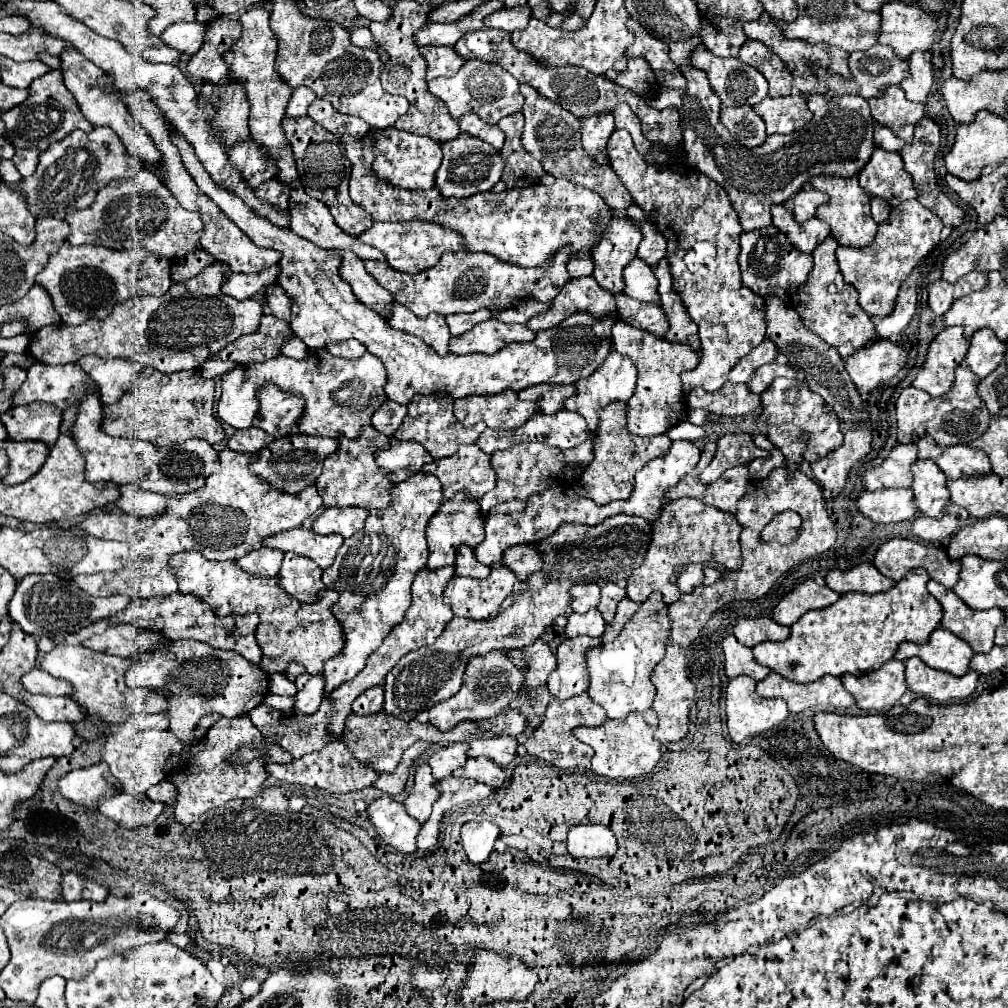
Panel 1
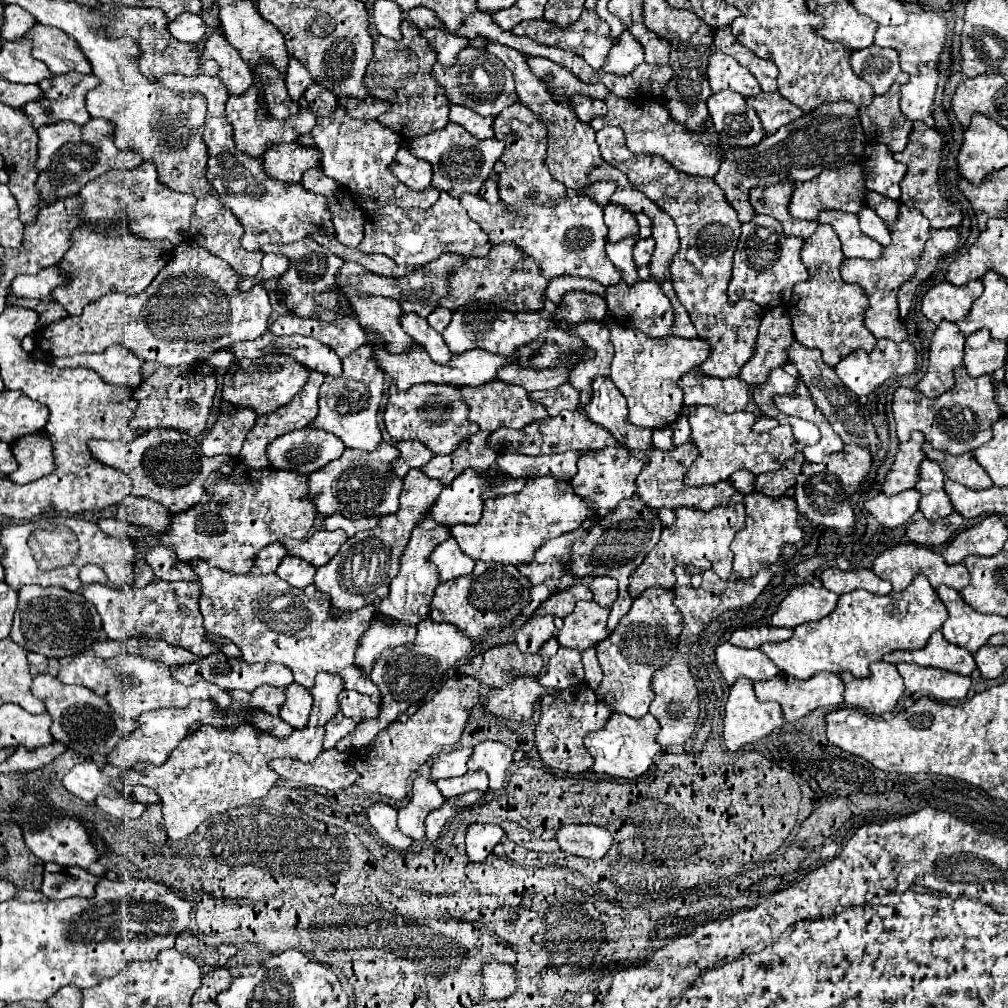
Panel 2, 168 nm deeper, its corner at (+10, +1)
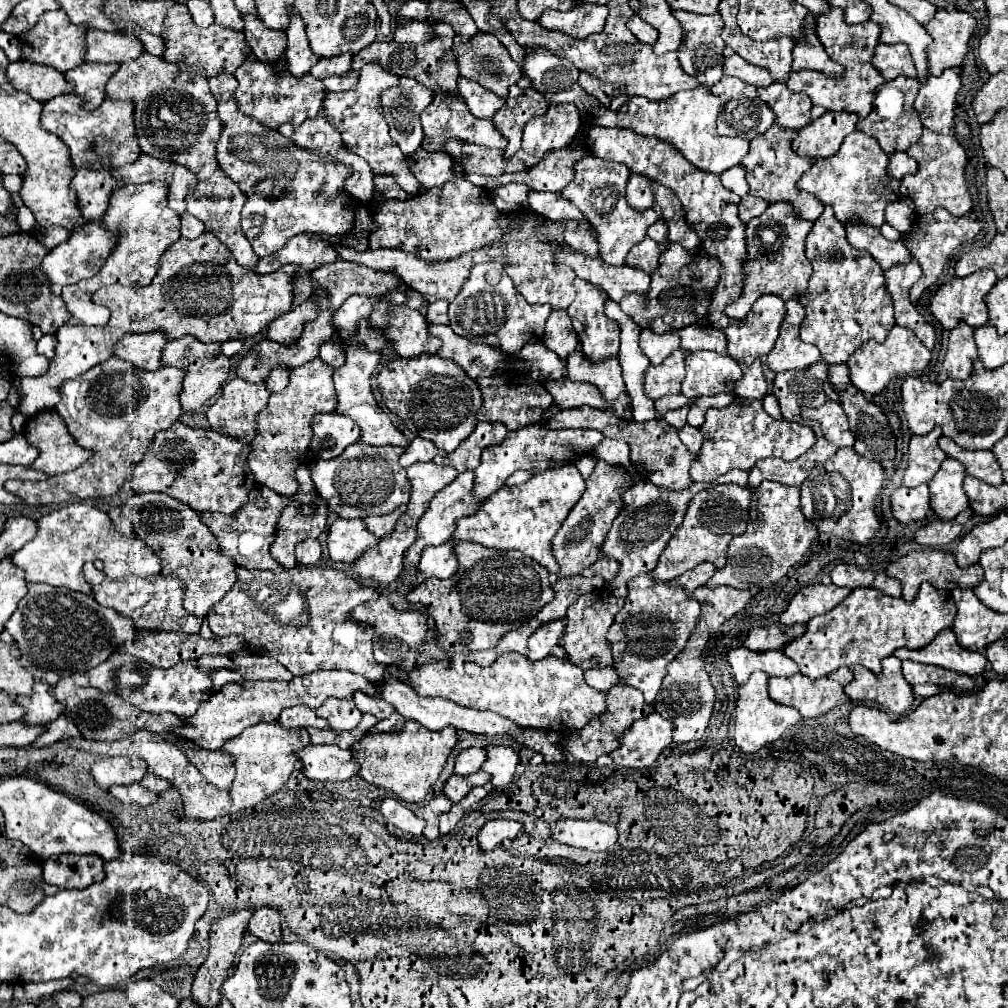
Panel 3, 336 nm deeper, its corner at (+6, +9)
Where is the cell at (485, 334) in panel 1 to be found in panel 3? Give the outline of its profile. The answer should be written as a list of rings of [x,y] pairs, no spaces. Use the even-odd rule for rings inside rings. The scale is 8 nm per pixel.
[[[484,262],[470,270],[470,278],[464,282],[458,298],[450,304],[450,328],[470,342],[482,342],[490,346],[498,346],[502,352],[516,354],[526,346],[526,342],[542,342],[544,326],[552,308],[532,306],[514,290],[512,280],[504,272],[500,262]]]

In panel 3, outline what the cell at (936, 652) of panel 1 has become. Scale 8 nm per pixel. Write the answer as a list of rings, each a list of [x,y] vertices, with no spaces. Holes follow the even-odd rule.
[[[950,628],[942,630],[928,646],[910,650],[910,648],[898,648],[894,652],[896,658],[900,660],[914,660],[922,664],[934,664],[942,666],[954,672],[962,672],[968,676],[976,676],[984,670],[984,664],[988,662],[982,652],[976,650],[966,650],[956,642],[956,636]]]

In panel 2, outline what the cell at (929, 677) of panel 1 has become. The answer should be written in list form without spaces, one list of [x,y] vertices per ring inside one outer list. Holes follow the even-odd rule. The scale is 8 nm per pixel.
[[[898,664],[900,676],[908,692],[924,692],[940,702],[964,700],[970,690],[970,678],[958,676],[948,670],[922,668],[916,664]]]

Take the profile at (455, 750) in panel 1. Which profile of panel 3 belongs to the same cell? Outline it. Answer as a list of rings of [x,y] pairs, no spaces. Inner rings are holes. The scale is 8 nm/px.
[[[464,748],[464,750],[460,750],[460,754],[456,756],[454,774],[468,776],[468,774],[472,774],[472,772],[478,772],[484,760],[486,760],[486,750],[482,750],[482,748]]]

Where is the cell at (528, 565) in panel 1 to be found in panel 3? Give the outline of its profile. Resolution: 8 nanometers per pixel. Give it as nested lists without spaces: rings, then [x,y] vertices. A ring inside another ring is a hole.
[[[598,460],[596,470],[586,480],[586,490],[584,490],[582,498],[576,502],[576,506],[564,520],[564,526],[560,526],[560,530],[552,538],[552,552],[554,552],[556,564],[558,564],[558,572],[556,572],[558,578],[584,574],[584,570],[588,570],[592,566],[592,562],[602,556],[598,552],[598,546],[602,544],[606,532],[610,530],[612,520],[618,516],[618,512],[622,508],[622,494],[630,486],[632,486],[632,478],[626,474],[624,468]]]

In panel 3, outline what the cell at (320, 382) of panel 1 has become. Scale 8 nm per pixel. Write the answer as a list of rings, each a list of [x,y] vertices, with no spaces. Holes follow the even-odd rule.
[[[348,344],[344,346],[346,361],[342,368],[338,368],[334,372],[334,380],[336,380],[336,396],[338,396],[338,406],[336,406],[336,414],[344,414],[350,416],[358,426],[360,426],[360,440],[370,444],[370,446],[402,446],[406,448],[408,442],[404,438],[404,434],[400,430],[396,430],[396,426],[392,424],[390,416],[376,404],[374,392],[372,392],[372,374],[376,372],[382,352],[370,352],[366,348],[366,344]]]

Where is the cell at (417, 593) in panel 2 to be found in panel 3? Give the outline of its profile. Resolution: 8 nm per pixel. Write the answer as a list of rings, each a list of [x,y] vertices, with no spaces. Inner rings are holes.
[[[462,472],[450,486],[446,486],[444,490],[440,490],[440,492],[432,498],[432,502],[430,502],[426,514],[422,514],[422,518],[420,518],[420,522],[418,522],[416,542],[404,552],[404,572],[410,572],[410,570],[414,570],[414,568],[418,566],[422,548],[426,548],[426,546],[430,546],[430,544],[442,544],[442,542],[446,542],[446,540],[452,538],[454,526],[456,526],[456,524],[454,524],[456,518],[470,516],[470,514],[478,512],[480,500],[470,494],[470,490],[472,490],[472,478],[474,478],[472,472]]]

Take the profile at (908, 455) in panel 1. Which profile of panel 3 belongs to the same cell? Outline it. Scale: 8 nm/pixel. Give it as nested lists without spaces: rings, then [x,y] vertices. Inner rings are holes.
[[[934,428],[924,436],[912,436],[908,446],[908,468],[904,470],[902,484],[908,488],[916,488],[928,482],[944,462],[946,454],[938,448],[938,438],[942,436],[942,428]]]

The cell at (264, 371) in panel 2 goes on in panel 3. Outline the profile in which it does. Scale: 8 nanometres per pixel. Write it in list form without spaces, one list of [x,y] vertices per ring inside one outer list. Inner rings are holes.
[[[324,310],[322,314],[318,314],[318,318],[316,318],[314,322],[308,322],[308,324],[304,326],[302,336],[300,336],[294,344],[290,344],[290,346],[278,344],[278,342],[274,342],[274,340],[268,340],[268,338],[266,338],[266,330],[262,330],[262,332],[258,334],[258,336],[262,336],[262,338],[260,338],[260,340],[242,356],[242,360],[238,362],[238,366],[236,366],[236,376],[238,376],[238,378],[246,378],[246,382],[266,384],[266,378],[268,378],[268,374],[270,374],[272,368],[286,366],[288,370],[294,370],[294,368],[302,366],[304,362],[312,362],[314,358],[318,358],[318,348],[320,348],[320,344],[322,344],[326,338],[332,338],[332,336],[334,336],[332,314],[334,314],[334,312],[330,312],[330,310]]]

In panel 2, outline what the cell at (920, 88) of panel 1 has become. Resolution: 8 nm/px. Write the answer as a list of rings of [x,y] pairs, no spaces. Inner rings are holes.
[[[922,66],[918,76],[910,76],[906,84],[902,84],[900,106],[906,118],[912,122],[924,120],[934,112],[934,96],[938,88],[938,68]]]

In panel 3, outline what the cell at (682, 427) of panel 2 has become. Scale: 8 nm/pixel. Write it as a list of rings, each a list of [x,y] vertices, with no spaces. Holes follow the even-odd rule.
[[[686,424],[682,430],[678,430],[678,436],[680,436],[680,440],[682,440],[694,454],[698,454],[698,450],[700,450],[700,446],[702,446],[702,432],[700,432],[696,426]]]

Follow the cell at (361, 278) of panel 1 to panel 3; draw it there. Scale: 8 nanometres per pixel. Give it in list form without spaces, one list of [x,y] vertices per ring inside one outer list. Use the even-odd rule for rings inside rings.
[[[390,306],[384,314],[372,314],[370,326],[380,330],[402,358],[420,356],[424,352],[434,354],[440,348],[440,340],[428,334],[426,318],[408,306]]]

